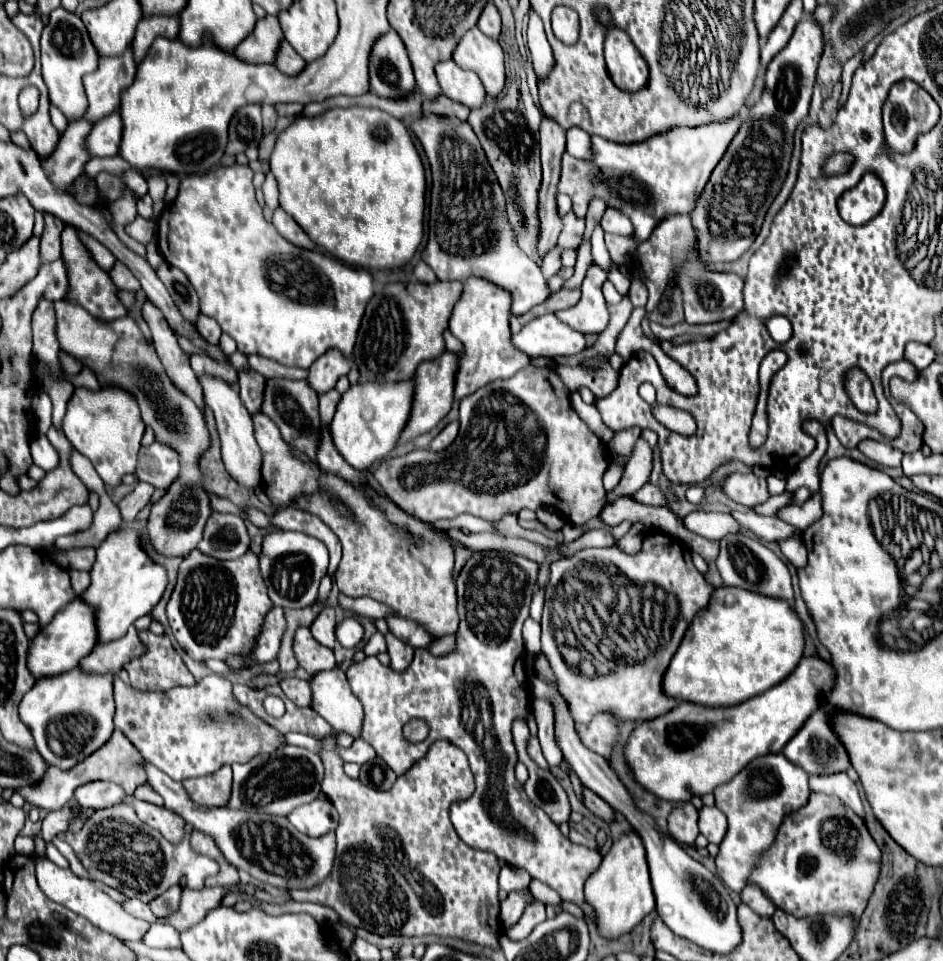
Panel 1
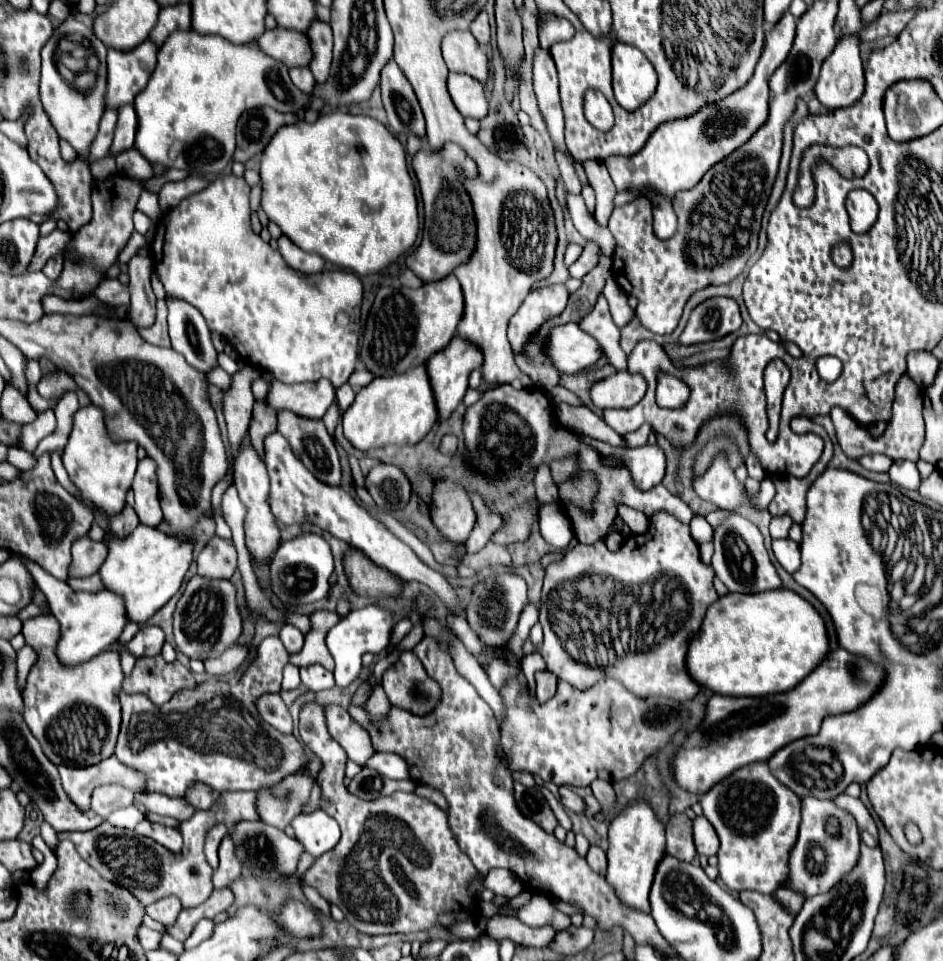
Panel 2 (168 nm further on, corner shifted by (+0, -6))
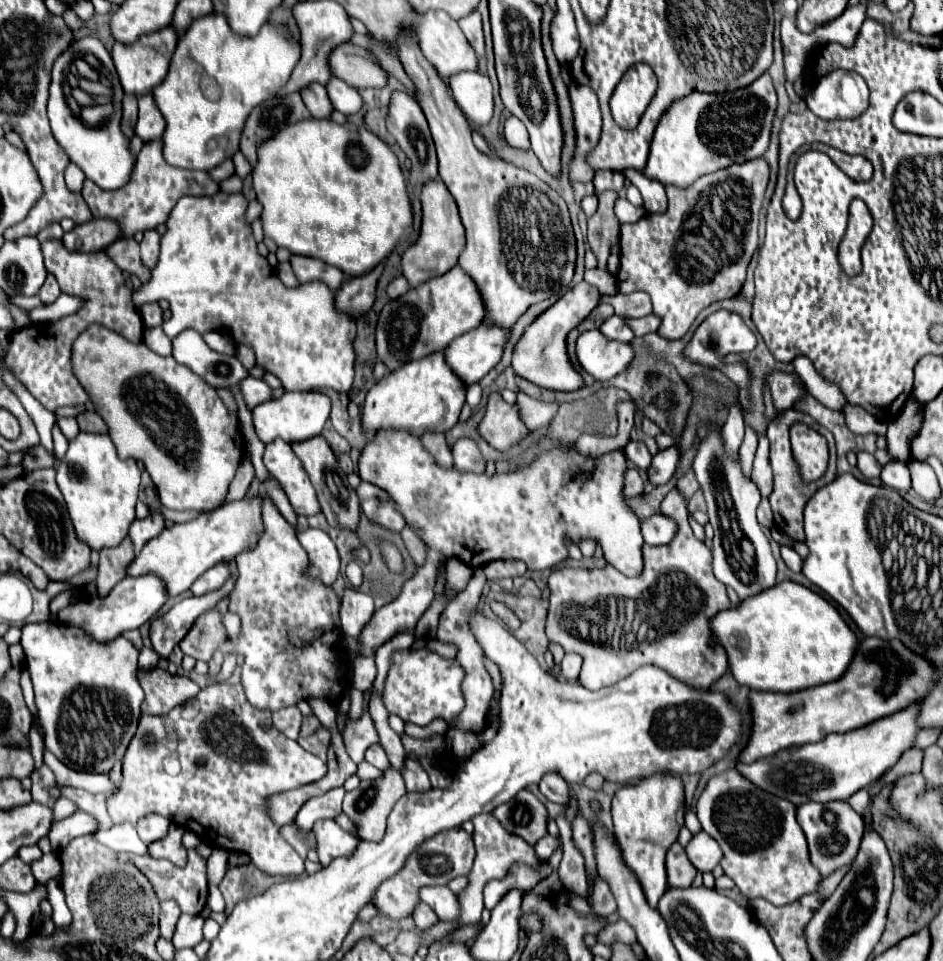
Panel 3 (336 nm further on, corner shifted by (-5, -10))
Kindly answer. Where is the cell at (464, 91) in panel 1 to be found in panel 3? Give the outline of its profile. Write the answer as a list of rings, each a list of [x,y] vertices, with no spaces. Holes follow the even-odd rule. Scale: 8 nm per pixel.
[[[459,72],[449,78],[453,98],[475,126],[485,126],[493,118],[493,92],[489,76],[479,72]]]

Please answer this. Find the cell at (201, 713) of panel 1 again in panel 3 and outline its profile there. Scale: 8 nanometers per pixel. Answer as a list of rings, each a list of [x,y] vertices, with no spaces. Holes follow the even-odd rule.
[[[209,684],[191,702],[175,706],[167,716],[141,714],[137,732],[131,738],[123,756],[123,780],[119,790],[107,800],[107,812],[113,824],[137,822],[137,818],[157,812],[187,830],[193,830],[199,838],[213,842],[213,846],[229,852],[251,856],[253,864],[271,876],[299,876],[303,874],[303,858],[281,838],[279,826],[275,826],[265,812],[265,798],[277,792],[293,790],[303,784],[311,784],[323,778],[327,766],[321,758],[305,752],[295,740],[287,738],[273,726],[271,712],[255,710],[243,694],[243,686]]]

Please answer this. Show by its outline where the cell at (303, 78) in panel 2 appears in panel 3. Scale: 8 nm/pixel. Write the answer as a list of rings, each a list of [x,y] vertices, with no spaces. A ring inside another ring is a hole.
[[[313,82],[311,86],[305,86],[299,90],[301,96],[303,96],[303,102],[305,106],[309,108],[309,112],[315,116],[315,118],[329,118],[333,106],[331,106],[331,100],[327,96],[327,90],[325,86]]]

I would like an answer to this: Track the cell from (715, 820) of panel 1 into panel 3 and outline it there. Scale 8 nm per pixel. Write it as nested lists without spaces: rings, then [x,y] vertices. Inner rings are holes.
[[[697,832],[691,842],[685,848],[691,864],[699,870],[699,872],[711,872],[719,860],[721,860],[721,846],[715,842],[715,838],[711,838],[709,834]]]

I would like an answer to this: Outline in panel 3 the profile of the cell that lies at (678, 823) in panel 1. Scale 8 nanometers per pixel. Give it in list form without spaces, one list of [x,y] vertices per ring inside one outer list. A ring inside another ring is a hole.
[[[675,842],[669,852],[667,852],[667,882],[669,886],[681,888],[681,886],[691,886],[697,870],[691,866],[685,848]]]

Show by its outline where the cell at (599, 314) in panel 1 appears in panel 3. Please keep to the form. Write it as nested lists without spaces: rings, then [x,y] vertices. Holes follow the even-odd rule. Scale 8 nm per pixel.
[[[617,314],[609,316],[609,318],[599,326],[599,330],[601,330],[603,336],[607,336],[607,338],[611,338],[611,340],[617,340],[617,342],[631,342],[631,340],[633,340],[631,328],[629,328]]]

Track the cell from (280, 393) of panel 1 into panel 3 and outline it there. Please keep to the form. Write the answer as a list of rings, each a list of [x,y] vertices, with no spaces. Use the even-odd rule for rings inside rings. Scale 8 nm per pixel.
[[[315,436],[315,438],[303,440],[303,442],[291,442],[291,448],[297,454],[297,458],[301,460],[311,484],[317,490],[317,498],[319,498],[319,504],[321,504],[321,510],[323,510],[327,522],[331,526],[341,526],[341,528],[353,530],[359,522],[359,498],[357,498],[355,490],[349,486],[347,474],[341,468],[337,468],[339,462],[337,462],[337,456],[333,454],[329,442],[323,436]]]

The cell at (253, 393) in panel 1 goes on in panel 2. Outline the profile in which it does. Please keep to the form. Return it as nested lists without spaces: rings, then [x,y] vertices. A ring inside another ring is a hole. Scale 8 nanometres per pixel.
[[[256,402],[254,412],[252,412],[252,420],[250,420],[250,428],[248,428],[248,436],[250,436],[252,448],[258,450],[258,456],[262,460],[264,460],[264,438],[272,432],[276,432],[274,410],[270,410],[270,406],[266,406],[264,402]]]

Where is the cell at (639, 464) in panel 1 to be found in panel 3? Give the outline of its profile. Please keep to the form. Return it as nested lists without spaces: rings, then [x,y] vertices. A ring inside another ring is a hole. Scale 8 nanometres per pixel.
[[[671,446],[671,448],[665,448],[665,450],[659,450],[653,460],[651,460],[651,466],[647,468],[647,478],[653,486],[663,486],[667,484],[673,474],[675,474],[675,468],[677,468],[677,462],[679,462],[679,448],[677,446]]]

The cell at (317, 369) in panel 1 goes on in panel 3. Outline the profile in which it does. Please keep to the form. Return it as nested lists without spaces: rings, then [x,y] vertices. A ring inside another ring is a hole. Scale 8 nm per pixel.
[[[285,392],[277,400],[267,400],[253,410],[253,424],[257,436],[269,444],[275,438],[283,438],[285,442],[307,440],[319,436],[331,412],[331,400],[323,392]]]

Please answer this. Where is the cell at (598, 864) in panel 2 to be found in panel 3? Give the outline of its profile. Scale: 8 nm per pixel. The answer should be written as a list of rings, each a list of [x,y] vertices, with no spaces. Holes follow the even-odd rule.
[[[601,878],[595,880],[595,890],[593,890],[593,902],[591,902],[591,906],[593,906],[593,910],[599,916],[611,916],[617,910],[615,898],[611,894],[611,888]]]

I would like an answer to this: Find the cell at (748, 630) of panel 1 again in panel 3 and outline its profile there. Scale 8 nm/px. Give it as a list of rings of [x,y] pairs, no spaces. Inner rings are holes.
[[[789,580],[743,600],[735,608],[721,610],[711,620],[711,632],[711,648],[721,646],[725,650],[729,670],[741,686],[783,694],[841,678],[857,644],[855,634],[833,604]]]

